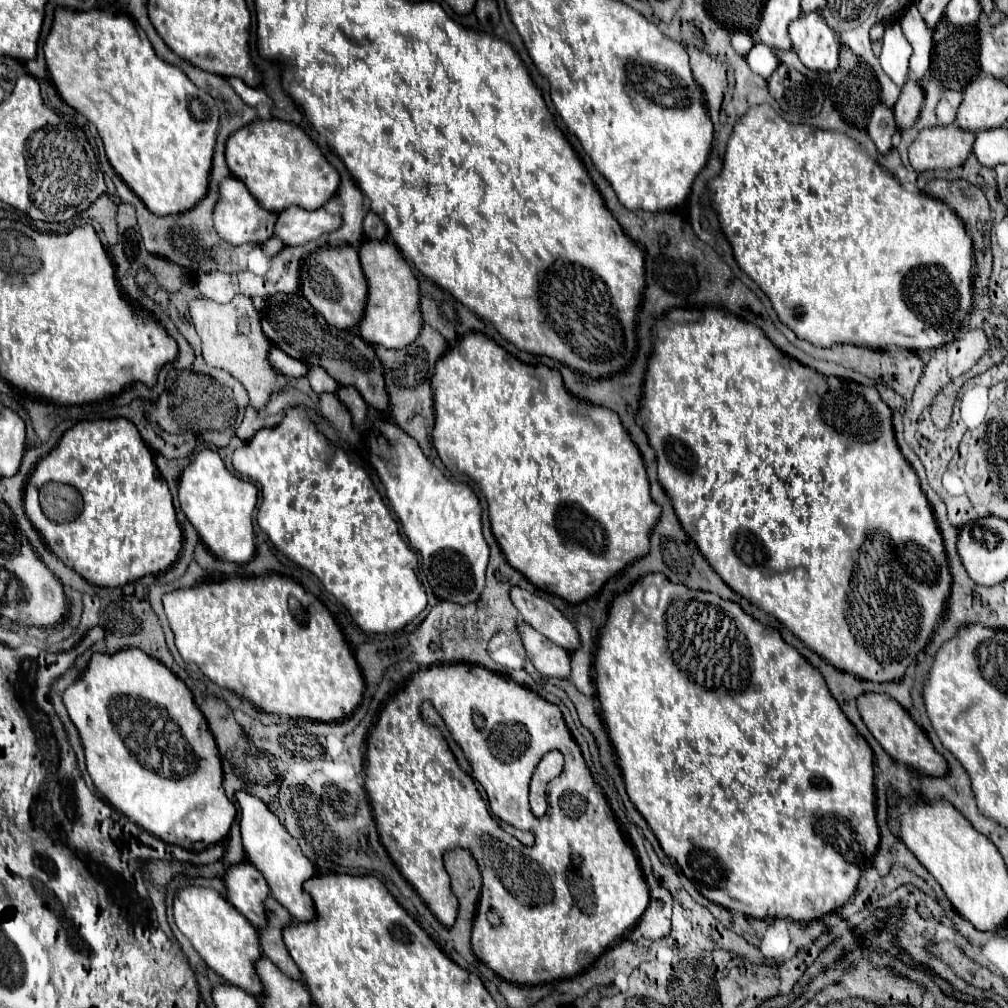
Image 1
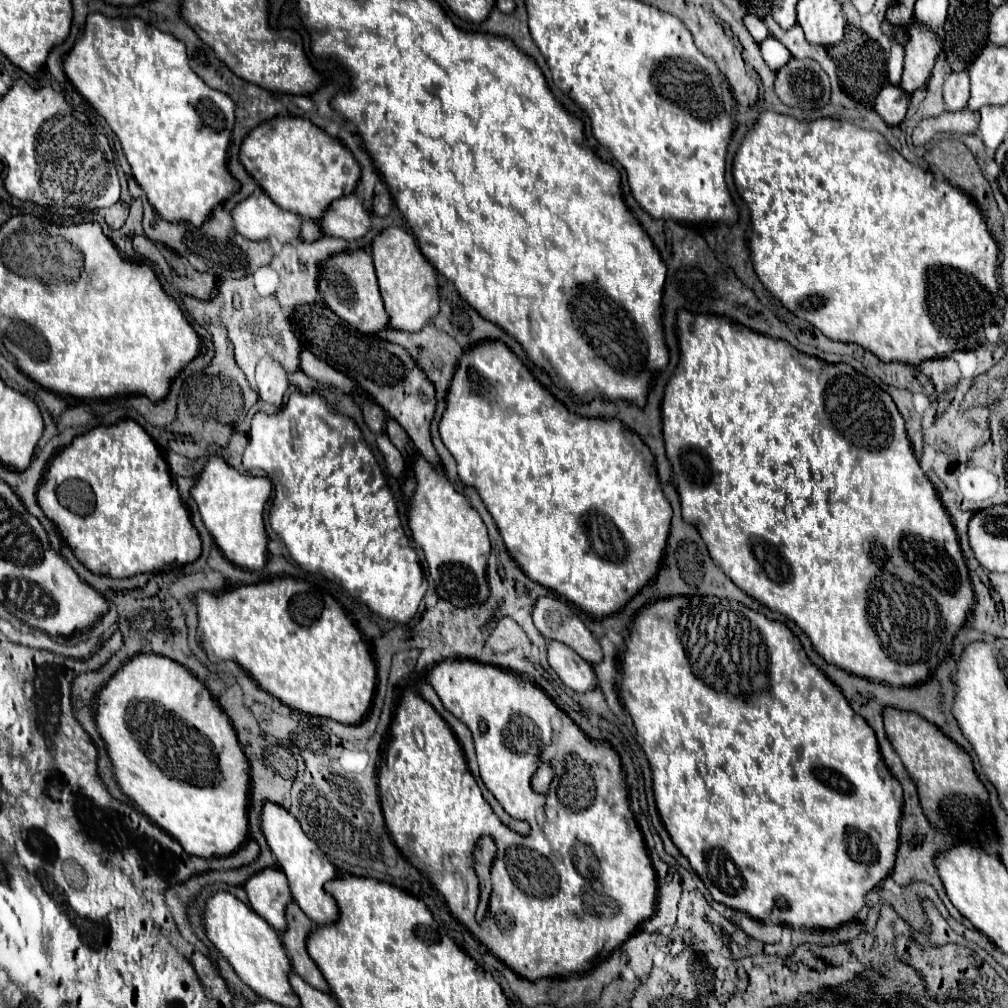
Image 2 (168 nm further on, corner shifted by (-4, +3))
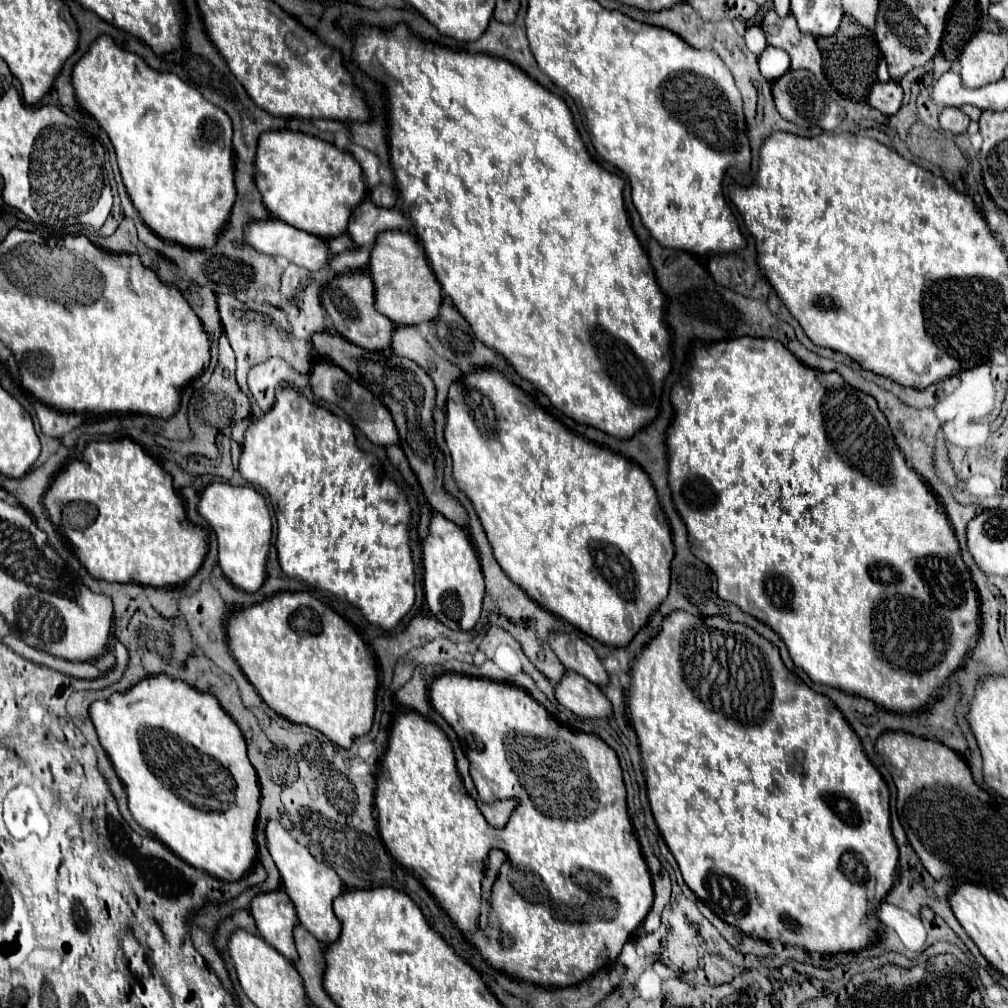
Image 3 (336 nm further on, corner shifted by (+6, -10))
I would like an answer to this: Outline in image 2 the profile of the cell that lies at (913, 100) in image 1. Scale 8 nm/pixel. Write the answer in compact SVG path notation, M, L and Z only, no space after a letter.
M910 24L910 40L906 44L906 60L904 60L904 74L900 88L906 94L914 94L916 90L924 88L930 72L934 68L934 60L938 54L936 36L924 30L920 24Z

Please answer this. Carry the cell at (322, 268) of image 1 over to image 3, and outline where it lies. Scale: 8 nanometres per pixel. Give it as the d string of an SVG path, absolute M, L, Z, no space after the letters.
M354 271L354 273L338 275L334 281L330 281L322 289L322 307L330 315L338 333L346 337L348 341L352 341L354 345L370 349L370 351L382 351L390 345L394 323L382 313L376 313L374 281L368 271Z

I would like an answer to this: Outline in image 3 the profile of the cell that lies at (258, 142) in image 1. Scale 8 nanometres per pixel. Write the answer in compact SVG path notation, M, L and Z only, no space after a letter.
M266 131L258 139L256 185L272 217L324 239L342 235L352 209L366 193L360 163L336 145L298 131Z

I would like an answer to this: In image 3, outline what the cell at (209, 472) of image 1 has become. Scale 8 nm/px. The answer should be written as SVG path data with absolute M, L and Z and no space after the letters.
M210 483L198 503L200 515L210 523L218 539L218 563L228 581L248 593L262 587L266 579L266 559L272 537L272 519L264 497L252 487L234 487L230 483Z

